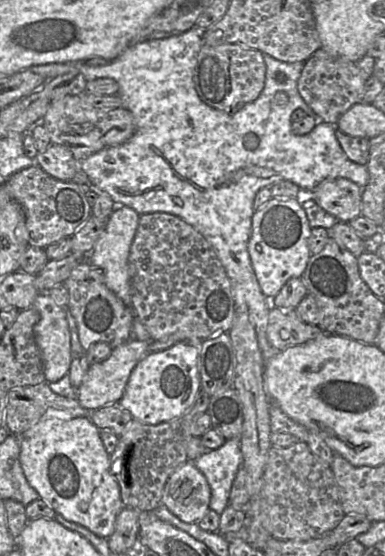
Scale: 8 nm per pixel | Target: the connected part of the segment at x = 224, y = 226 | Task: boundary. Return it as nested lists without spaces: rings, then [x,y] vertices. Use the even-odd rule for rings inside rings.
[[[195,26],[168,38],[137,43],[107,65],[90,66],[84,62],[67,62],[37,65],[28,69],[46,79],[52,79],[76,68],[87,81],[112,78],[118,83],[117,95],[121,98],[121,108],[132,113],[135,132],[127,142],[106,147],[82,160],[73,181],[78,185],[93,184],[99,191],[108,193],[117,206],[130,207],[139,215],[165,212],[178,216],[199,232],[212,246],[225,268],[235,306],[248,307],[249,320],[255,328],[263,359],[267,361],[278,352],[270,345],[266,335],[271,299],[261,291],[248,252],[256,194],[263,187],[271,187],[283,180],[293,182],[304,192],[312,191],[325,180],[337,178],[349,179],[364,188],[369,181],[369,174],[366,165],[357,164],[347,157],[337,140],[336,125],[318,120],[315,128],[306,135],[300,136],[292,131],[292,113],[295,110],[301,109],[307,115],[314,115],[298,90],[298,80],[305,62],[287,63],[263,54],[266,65],[265,85],[255,101],[245,104],[234,113],[226,113],[207,105],[199,97],[194,85],[198,54],[203,46],[203,31]],[[278,73],[285,74],[284,82],[277,81]],[[278,92],[286,93],[287,103],[275,102]]]

